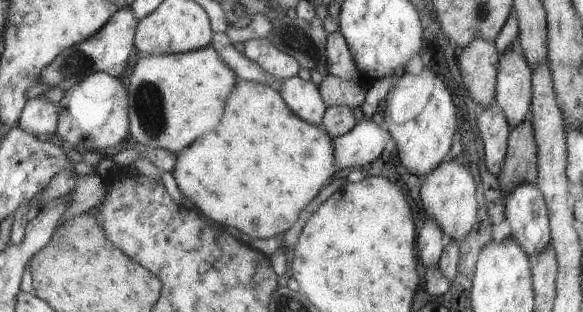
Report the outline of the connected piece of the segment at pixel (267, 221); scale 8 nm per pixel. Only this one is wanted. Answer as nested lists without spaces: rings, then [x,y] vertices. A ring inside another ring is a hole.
[[[237,80],[227,98],[219,128],[205,132],[191,148],[179,151],[170,174],[180,193],[211,223],[224,228],[231,226],[251,238],[273,238],[299,218],[299,212],[337,170],[333,140],[327,134],[295,116],[270,84]]]

